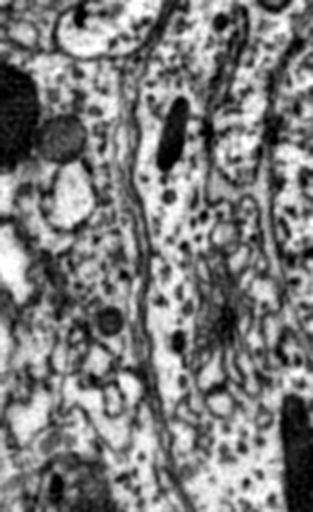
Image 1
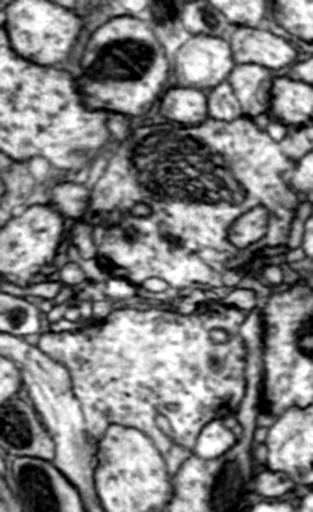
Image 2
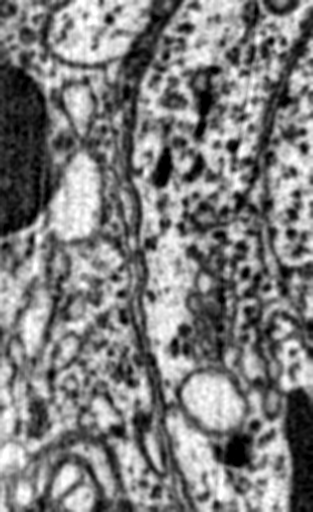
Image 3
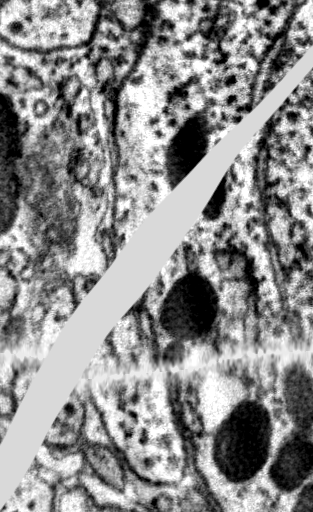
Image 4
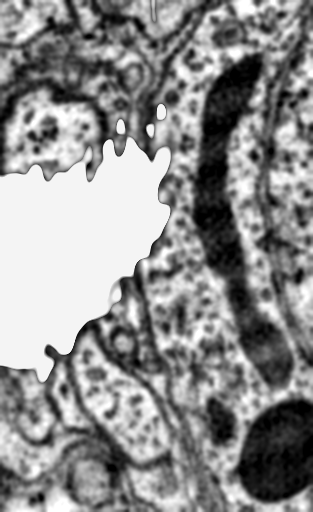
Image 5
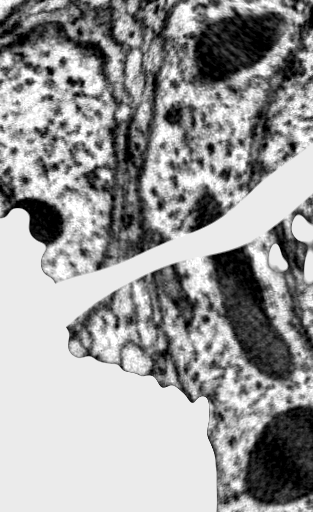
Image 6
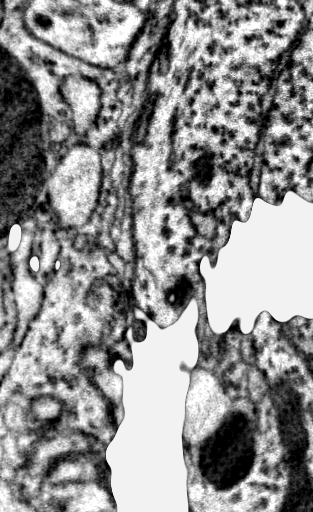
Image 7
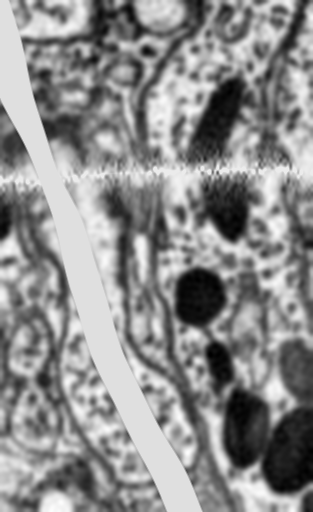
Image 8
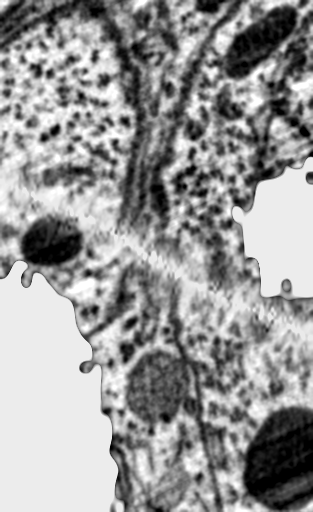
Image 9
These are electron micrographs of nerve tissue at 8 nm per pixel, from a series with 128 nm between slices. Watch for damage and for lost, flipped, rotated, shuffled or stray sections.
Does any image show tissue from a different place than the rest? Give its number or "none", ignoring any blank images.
2

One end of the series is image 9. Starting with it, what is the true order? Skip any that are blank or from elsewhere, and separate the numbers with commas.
9, 6, 5, 8, 4, 7, 3, 1

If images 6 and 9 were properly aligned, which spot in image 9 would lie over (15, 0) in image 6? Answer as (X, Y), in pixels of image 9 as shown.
(26, 8)

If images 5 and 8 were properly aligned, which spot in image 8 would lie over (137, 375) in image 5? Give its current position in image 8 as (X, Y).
(159, 374)

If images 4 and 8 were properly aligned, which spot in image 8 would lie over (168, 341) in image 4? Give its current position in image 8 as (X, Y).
(182, 326)

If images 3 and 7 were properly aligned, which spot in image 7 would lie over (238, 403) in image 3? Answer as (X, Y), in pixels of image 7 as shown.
(229, 408)

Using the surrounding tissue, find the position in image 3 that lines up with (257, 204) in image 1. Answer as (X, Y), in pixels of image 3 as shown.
(253, 208)

